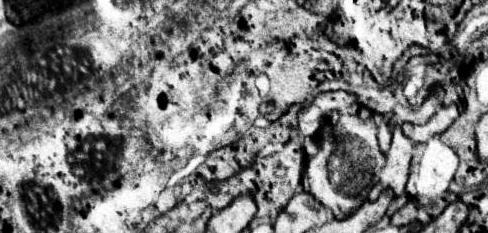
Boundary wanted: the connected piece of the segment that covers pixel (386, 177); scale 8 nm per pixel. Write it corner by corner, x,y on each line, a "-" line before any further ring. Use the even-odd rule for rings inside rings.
401,127
393,129
393,141
391,149
387,151
387,165
381,169
381,181
379,185
383,189
393,189
393,193
399,197
405,193
409,163
411,163
413,143
403,135

